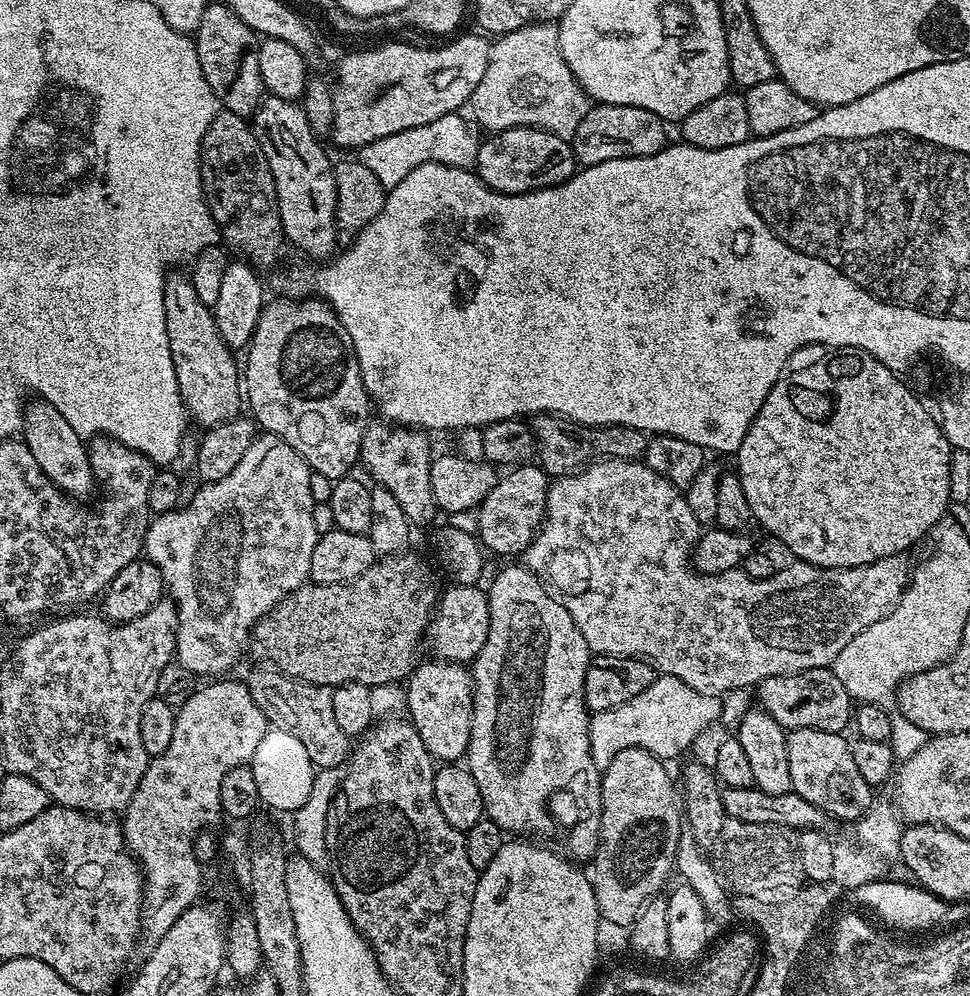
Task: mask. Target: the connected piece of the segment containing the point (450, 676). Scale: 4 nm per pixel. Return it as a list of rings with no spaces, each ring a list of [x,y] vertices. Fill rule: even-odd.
[[[432,658],[429,661],[429,664],[417,663],[406,681],[406,712],[422,738],[422,746],[426,746],[433,761],[460,762],[465,759],[470,742],[472,674],[463,664],[449,664],[448,661],[439,658]]]

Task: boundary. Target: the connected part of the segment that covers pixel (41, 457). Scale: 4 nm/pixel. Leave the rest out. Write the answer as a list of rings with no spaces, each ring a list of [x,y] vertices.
[[[32,398],[23,405],[22,439],[30,454],[34,454],[34,462],[38,462],[42,474],[46,474],[46,478],[50,478],[50,482],[54,482],[64,495],[84,502],[92,491],[97,491],[96,475],[92,473],[85,437],[79,436],[74,426],[70,426],[70,422],[66,422],[66,418],[62,418],[50,402]]]

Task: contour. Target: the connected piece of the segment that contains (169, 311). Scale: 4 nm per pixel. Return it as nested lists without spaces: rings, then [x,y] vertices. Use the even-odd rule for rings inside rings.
[[[172,270],[164,278],[164,309],[166,334],[170,342],[170,358],[178,378],[178,390],[184,412],[205,429],[230,422],[242,412],[242,372],[232,361],[233,349],[222,342],[214,314],[209,305],[198,299],[191,279],[180,270]]]

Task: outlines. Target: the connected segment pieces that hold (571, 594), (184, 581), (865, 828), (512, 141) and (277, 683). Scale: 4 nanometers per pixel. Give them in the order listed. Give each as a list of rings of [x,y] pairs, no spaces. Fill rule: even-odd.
[[[605,458],[597,460],[568,476],[557,476],[549,483],[546,498],[546,514],[540,531],[530,542],[530,546],[522,553],[522,563],[532,571],[545,588],[551,590],[566,606],[570,618],[574,618],[574,626],[582,630],[582,638],[586,638],[589,653],[597,656],[635,656],[643,658],[656,669],[657,673],[673,676],[686,686],[699,692],[725,694],[736,692],[739,688],[751,689],[771,676],[785,676],[795,672],[805,672],[811,668],[827,668],[832,659],[854,638],[854,634],[862,634],[866,626],[874,626],[886,614],[892,612],[894,605],[900,601],[908,584],[910,564],[904,561],[903,555],[882,558],[873,564],[857,568],[819,568],[813,564],[791,562],[777,570],[765,580],[752,580],[740,568],[726,570],[717,576],[707,576],[697,572],[692,566],[692,548],[702,531],[698,518],[694,518],[694,510],[690,510],[688,497],[681,489],[674,487],[662,474],[658,474],[646,462],[635,460],[617,460]]]
[[[260,434],[250,446],[250,450],[246,450],[246,454],[242,454],[238,466],[234,466],[234,470],[230,470],[230,474],[226,474],[226,478],[201,483],[199,485],[201,488],[192,497],[189,495],[183,506],[172,512],[159,513],[149,523],[148,533],[144,539],[143,555],[152,560],[154,566],[158,566],[164,579],[167,595],[176,604],[178,630],[176,631],[175,659],[179,660],[182,666],[186,666],[186,670],[190,670],[197,678],[220,678],[231,673],[228,671],[239,662],[240,655],[250,648],[250,630],[255,628],[258,621],[266,616],[272,607],[278,602],[282,602],[282,598],[286,598],[291,592],[301,588],[303,584],[309,583],[310,558],[314,554],[314,546],[318,539],[318,533],[314,530],[312,480],[314,481],[314,473],[308,463],[281,436]]]
[[[891,803],[879,804],[869,808],[851,825],[852,837],[849,840],[837,839],[834,843],[834,874],[831,883],[837,884],[841,890],[866,886],[881,879],[887,873],[884,871],[888,863],[899,857],[902,821]]]
[[[511,128],[481,139],[474,169],[487,188],[502,194],[526,194],[549,188],[569,180],[577,170],[571,143],[541,128]]]
[[[263,667],[254,669],[246,677],[246,683],[269,725],[294,734],[294,738],[298,738],[298,742],[306,746],[306,754],[310,754],[317,769],[340,768],[349,759],[350,738],[342,734],[338,721],[334,719],[332,688],[305,680],[293,680],[275,667]]]

